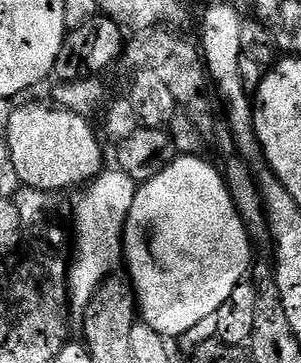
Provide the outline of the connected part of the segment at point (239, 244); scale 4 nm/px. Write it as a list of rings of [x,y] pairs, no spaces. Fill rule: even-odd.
[[[178,155],[170,159],[167,167],[159,170],[155,178],[144,181],[138,187],[135,202],[131,202],[131,214],[127,214],[125,223],[123,260],[127,268],[129,264],[127,275],[137,291],[140,319],[166,338],[185,336],[204,320],[212,321],[219,306],[231,298],[231,290],[235,290],[235,286],[242,284],[250,275],[254,259],[249,231],[233,205],[224,175],[201,159],[200,155]]]

